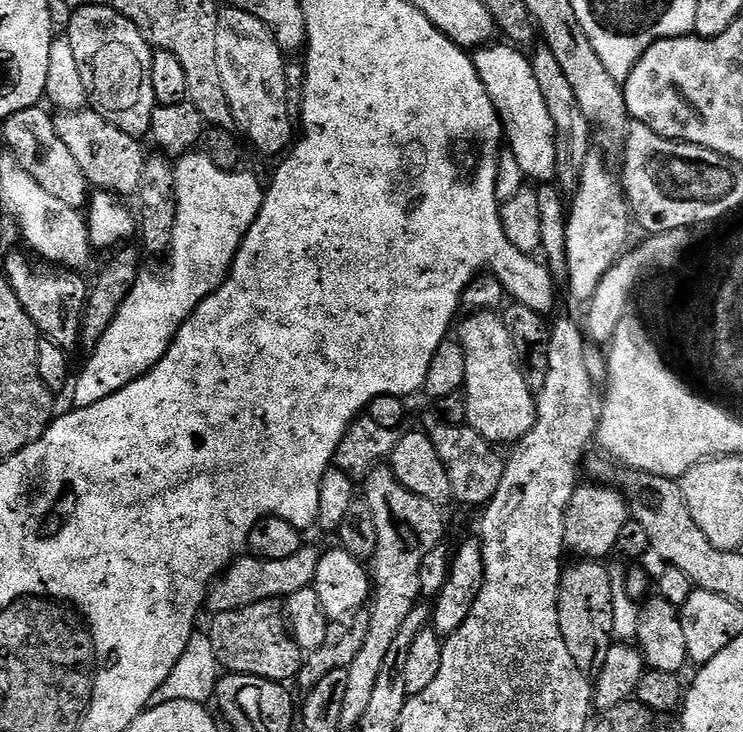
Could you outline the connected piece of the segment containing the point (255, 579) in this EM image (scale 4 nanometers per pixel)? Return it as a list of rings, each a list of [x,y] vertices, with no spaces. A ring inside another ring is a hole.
[[[301,546],[298,554],[290,554],[290,558],[259,560],[251,554],[241,555],[212,581],[208,589],[207,611],[210,610],[209,613],[212,614],[233,612],[254,602],[279,601],[281,598],[286,598],[298,590],[309,587],[315,581],[319,561],[320,552],[308,546]]]

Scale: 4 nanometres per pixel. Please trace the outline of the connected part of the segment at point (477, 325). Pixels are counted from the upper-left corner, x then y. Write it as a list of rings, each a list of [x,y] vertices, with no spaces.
[[[476,310],[464,321],[461,319],[458,339],[466,356],[466,378],[462,393],[465,398],[465,418],[467,427],[487,440],[493,446],[500,444],[515,445],[536,425],[536,396],[533,389],[528,387],[526,378],[522,374],[520,364],[516,361],[514,342],[510,338],[510,330],[506,330],[503,315],[492,310]]]

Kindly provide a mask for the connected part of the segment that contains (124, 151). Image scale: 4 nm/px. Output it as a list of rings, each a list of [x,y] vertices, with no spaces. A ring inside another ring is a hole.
[[[79,110],[65,112],[55,117],[58,138],[66,142],[70,154],[82,166],[82,174],[86,174],[89,185],[96,190],[115,190],[121,197],[135,197],[138,190],[138,178],[146,159],[146,151],[137,137],[122,134],[118,126],[106,122],[96,112]]]

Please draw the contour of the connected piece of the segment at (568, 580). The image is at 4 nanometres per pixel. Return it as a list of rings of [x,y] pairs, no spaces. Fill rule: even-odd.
[[[581,559],[580,564],[572,564],[560,573],[560,593],[558,594],[558,622],[566,650],[585,676],[592,678],[602,670],[606,654],[612,649],[614,637],[614,602],[611,600],[611,574],[603,563]]]

